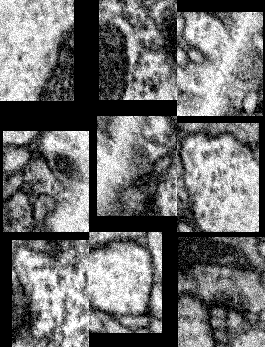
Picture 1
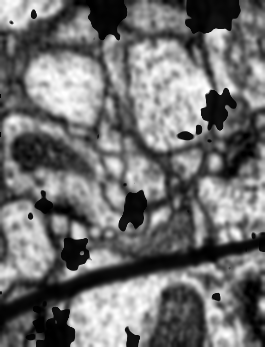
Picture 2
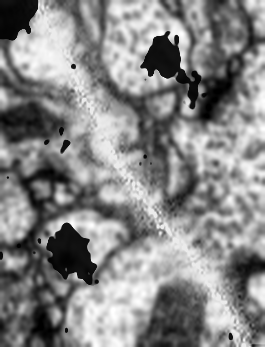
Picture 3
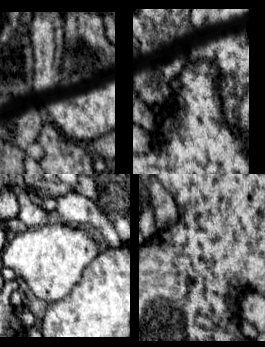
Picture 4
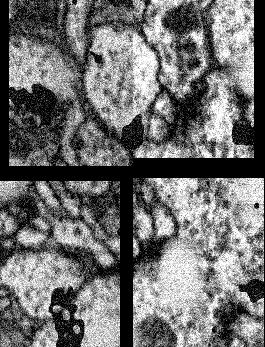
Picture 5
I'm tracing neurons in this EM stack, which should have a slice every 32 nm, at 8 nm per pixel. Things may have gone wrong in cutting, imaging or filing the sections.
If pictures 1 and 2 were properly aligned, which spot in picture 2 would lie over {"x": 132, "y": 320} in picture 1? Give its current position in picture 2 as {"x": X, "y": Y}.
{"x": 84, "y": 131}

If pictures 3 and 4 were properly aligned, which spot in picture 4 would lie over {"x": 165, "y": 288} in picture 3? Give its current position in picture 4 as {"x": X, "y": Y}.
{"x": 149, "y": 301}

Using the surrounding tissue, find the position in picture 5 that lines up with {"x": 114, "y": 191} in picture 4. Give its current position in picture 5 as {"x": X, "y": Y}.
{"x": 112, "y": 215}

